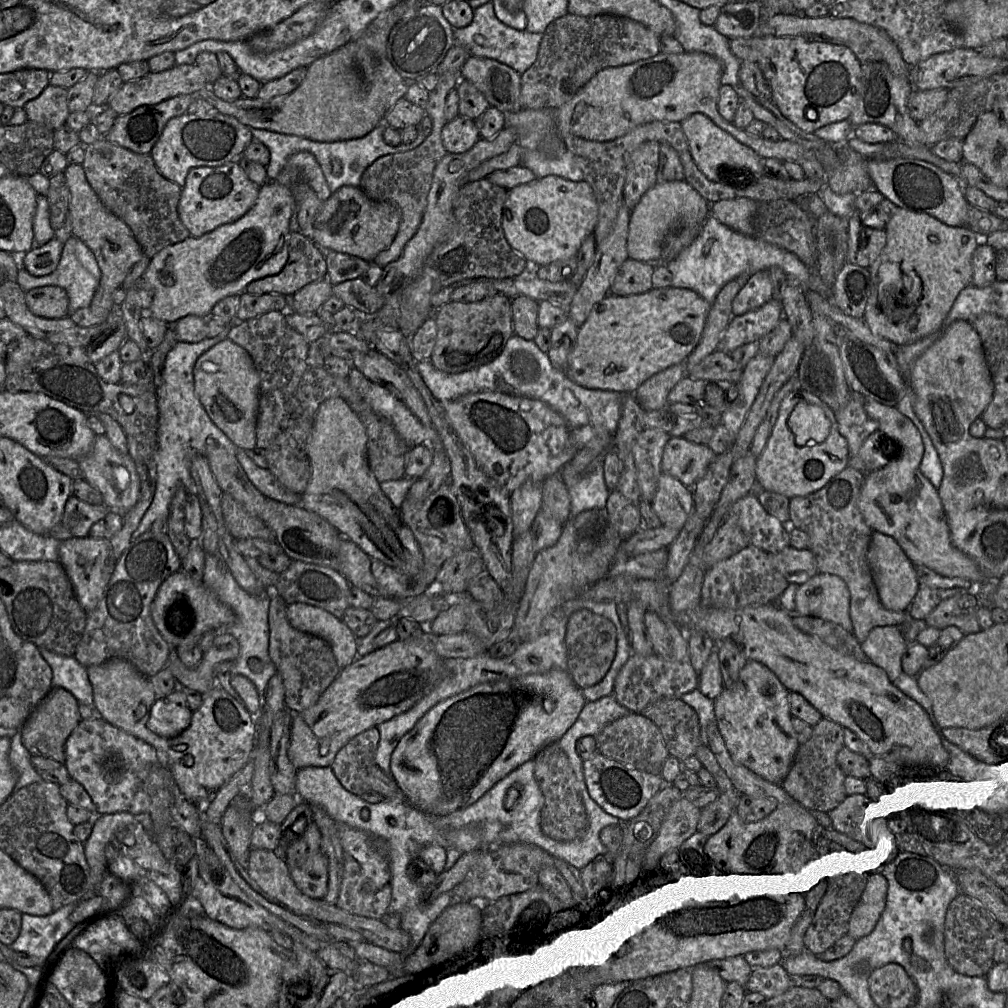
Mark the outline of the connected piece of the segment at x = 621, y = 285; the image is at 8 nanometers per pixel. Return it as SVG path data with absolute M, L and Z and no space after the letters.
M626 259L615 274L610 294L629 296L653 289L652 275L657 264Z

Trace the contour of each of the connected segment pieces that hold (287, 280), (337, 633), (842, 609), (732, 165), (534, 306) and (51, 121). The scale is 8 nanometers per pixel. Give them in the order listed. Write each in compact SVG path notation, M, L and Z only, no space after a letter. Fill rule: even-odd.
M300 231L289 235L288 260L280 273L249 283L245 293L291 297L306 285L326 278L324 251Z
M304 603L287 604L286 615L293 628L326 640L341 669L357 658L359 639L342 619Z
M817 573L799 585L793 614L832 621L852 633L849 607L850 592L845 581L837 575Z
M694 113L685 119L682 124L682 130L685 134L686 141L689 146L691 156L698 169L713 182L722 183L724 185L733 185L736 187L744 187L744 183L739 172L752 172L751 179L754 177L764 176L765 166L764 158L759 156L751 148L741 144L729 133L717 126L710 118L702 113ZM722 167L730 168L724 171L725 176L720 169ZM726 177L726 178L725 178Z
M528 296L511 298L514 334L525 340L533 340L538 332L539 302Z
M49 84L38 97L28 101L23 109L27 121L40 123L55 131L66 124L70 114L67 89Z

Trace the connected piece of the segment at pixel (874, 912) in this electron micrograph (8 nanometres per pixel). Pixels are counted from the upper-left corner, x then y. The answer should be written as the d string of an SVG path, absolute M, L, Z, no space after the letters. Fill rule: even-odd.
M876 868L868 869L863 879L863 892L848 923L848 931L856 941L875 928L886 904L887 880Z

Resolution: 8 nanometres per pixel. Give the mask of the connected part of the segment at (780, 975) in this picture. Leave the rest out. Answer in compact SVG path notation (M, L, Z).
M776 963L770 967L755 967L751 976L744 985L746 992L758 992L765 998L773 998L793 987L790 975L781 965Z

